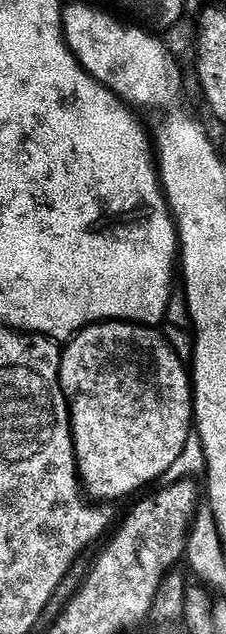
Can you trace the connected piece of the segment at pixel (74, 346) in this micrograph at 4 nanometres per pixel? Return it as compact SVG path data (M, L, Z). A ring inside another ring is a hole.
M120 320L95 322L68 339L67 345L61 351L61 393L67 403L73 428L73 451L77 454L77 472L84 489L90 495L93 493L94 496L92 495L92 497L94 499L106 498L107 501L113 502L116 498L125 498L128 494L133 494L136 490L143 489L148 482L153 482L156 478L163 477L180 460L181 453L184 452L185 445L189 442L189 434L191 438L191 431L195 426L191 376L187 371L186 363L185 366L181 363L181 358L173 351L172 344L159 331L160 329L144 324L134 324Z

